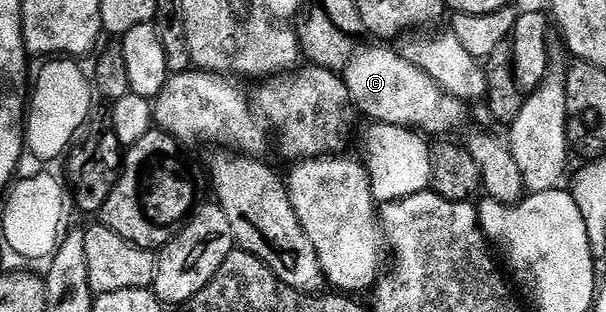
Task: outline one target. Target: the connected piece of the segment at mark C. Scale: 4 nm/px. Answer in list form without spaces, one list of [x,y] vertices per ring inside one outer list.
[[[374,43],[371,49],[362,49],[346,65],[344,80],[350,92],[353,108],[359,109],[371,122],[380,124],[403,125],[408,129],[421,131],[423,134],[438,133],[434,135],[454,135],[458,128],[466,121],[467,102],[461,101],[446,93],[424,70],[419,69],[413,60],[401,57],[394,49],[381,49],[381,44]]]

